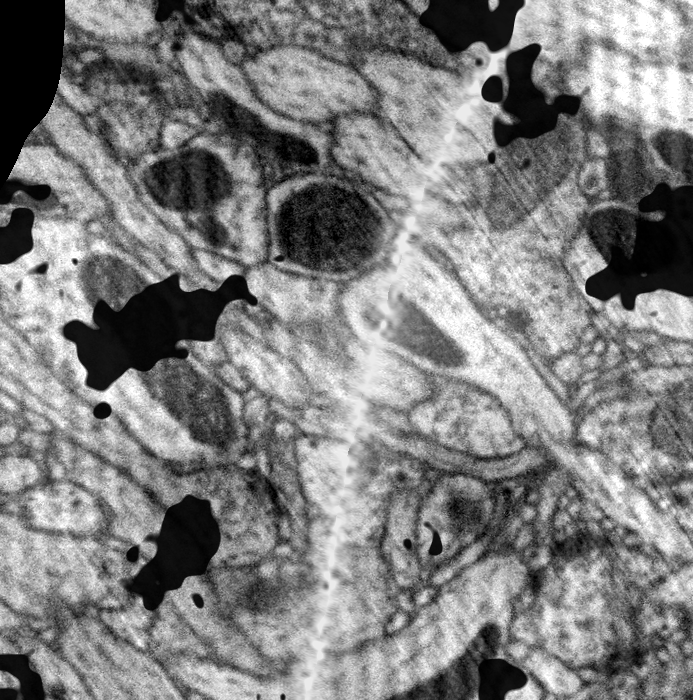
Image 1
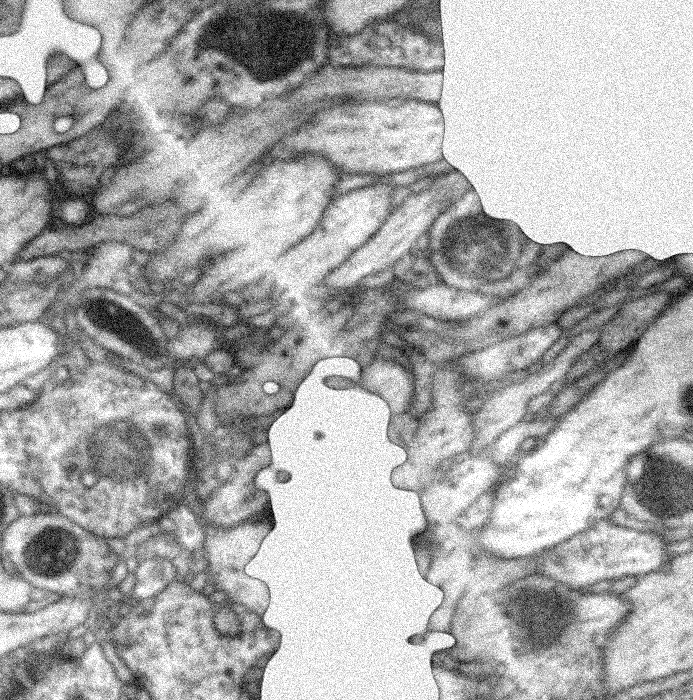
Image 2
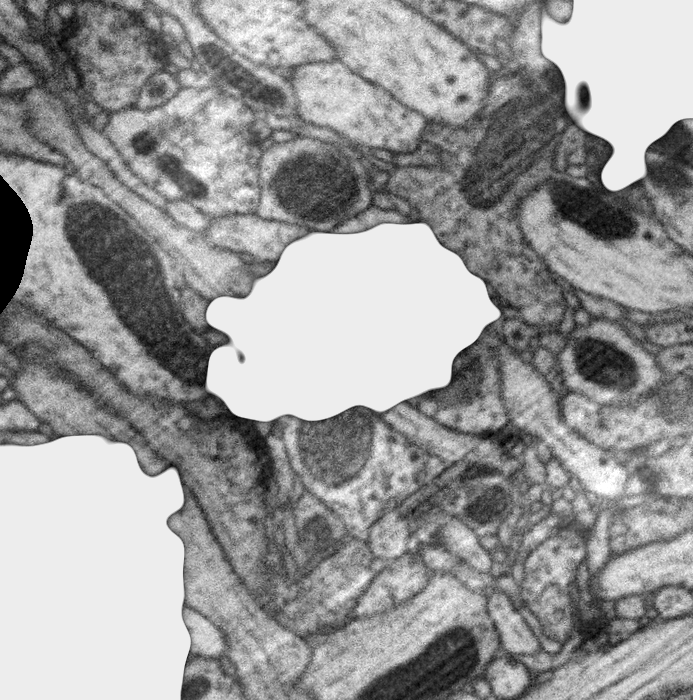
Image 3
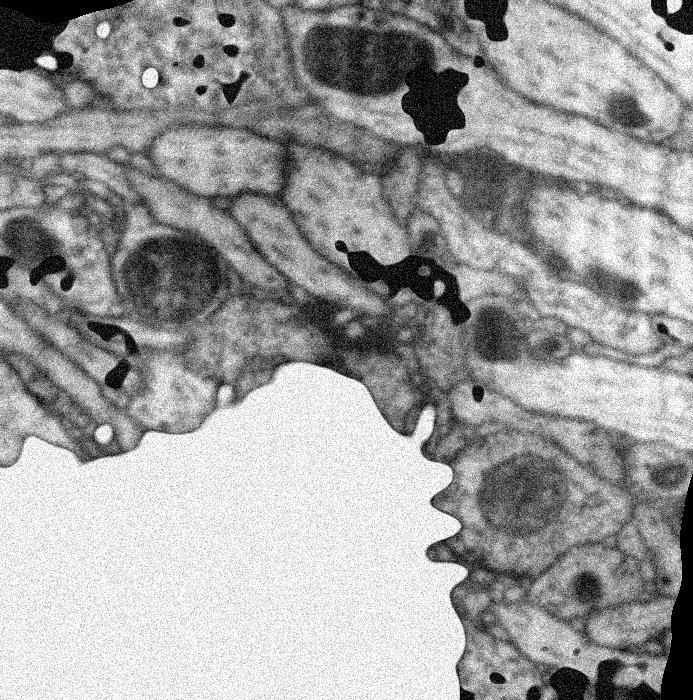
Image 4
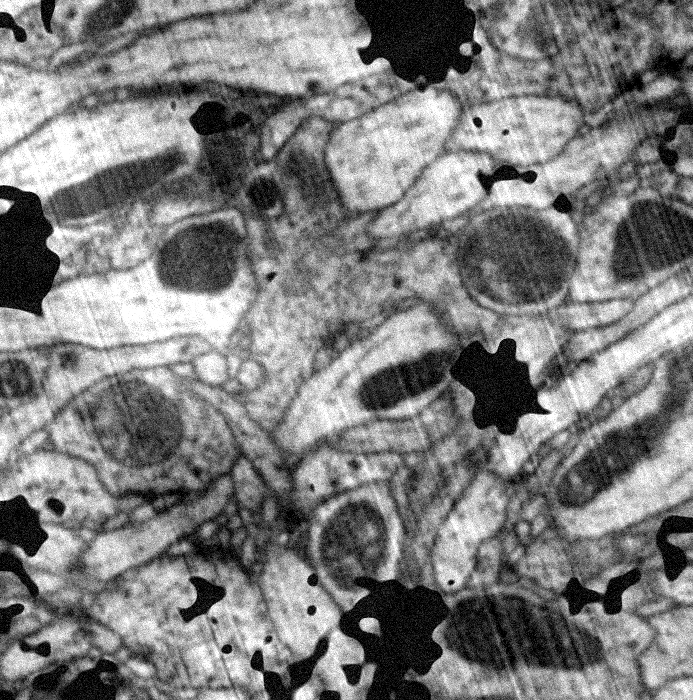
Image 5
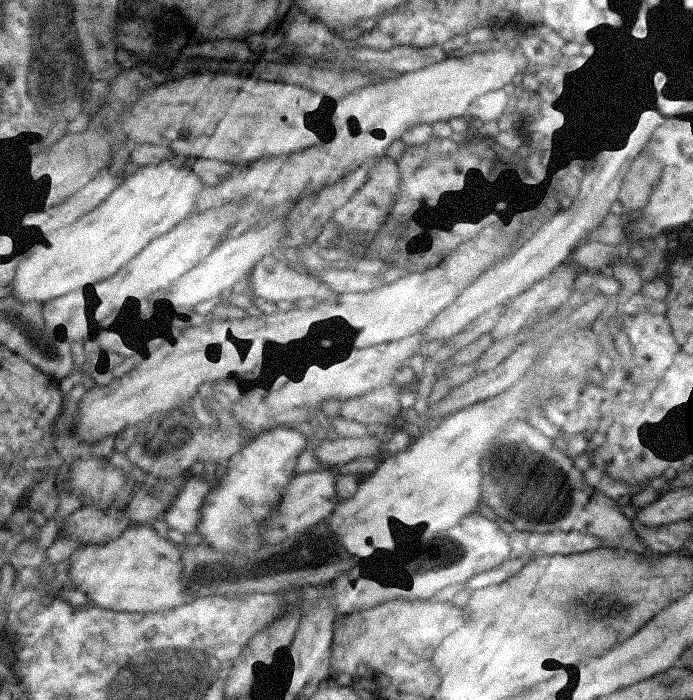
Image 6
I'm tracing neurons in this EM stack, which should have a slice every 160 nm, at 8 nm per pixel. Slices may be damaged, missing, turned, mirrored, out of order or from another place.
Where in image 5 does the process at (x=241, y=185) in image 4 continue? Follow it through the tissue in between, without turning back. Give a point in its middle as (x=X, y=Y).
(x=528, y=130)

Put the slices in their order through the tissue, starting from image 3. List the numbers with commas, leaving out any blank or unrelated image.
3, 1, 5, 4, 2, 6

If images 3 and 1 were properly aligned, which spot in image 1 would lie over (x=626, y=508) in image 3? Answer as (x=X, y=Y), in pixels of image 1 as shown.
(x=642, y=531)

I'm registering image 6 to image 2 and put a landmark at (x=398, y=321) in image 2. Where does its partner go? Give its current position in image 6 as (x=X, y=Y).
(x=282, y=310)

